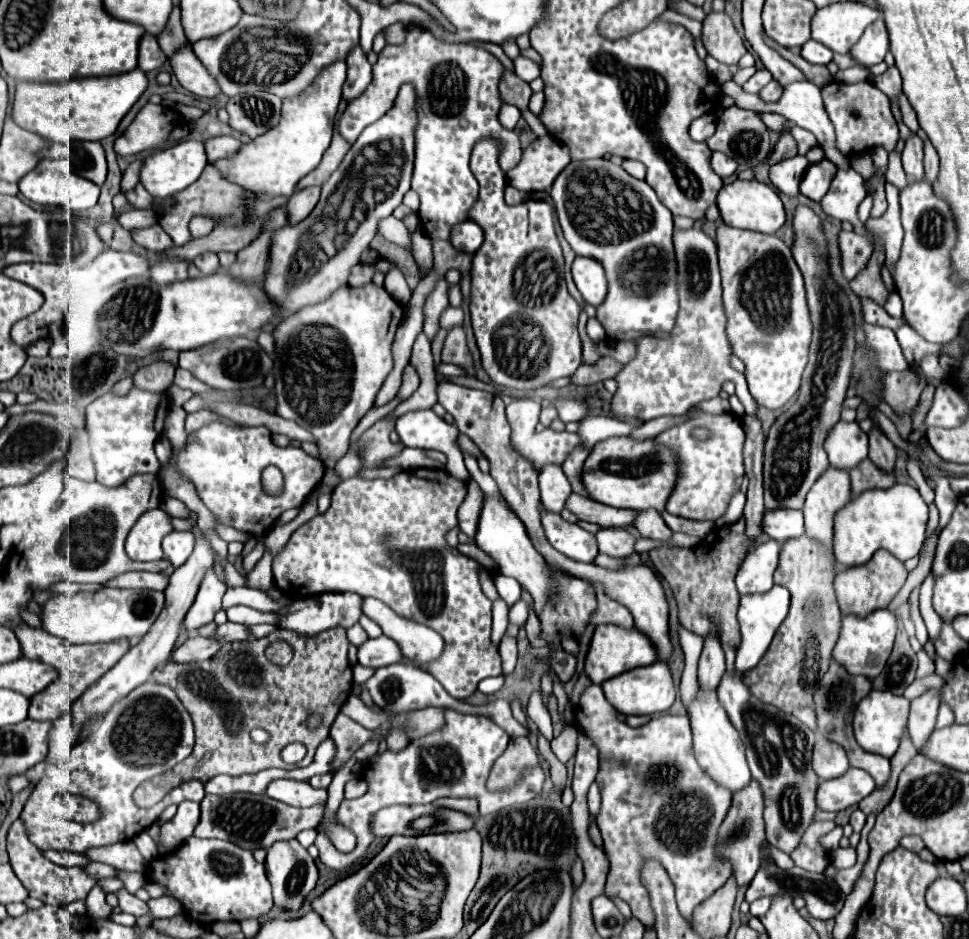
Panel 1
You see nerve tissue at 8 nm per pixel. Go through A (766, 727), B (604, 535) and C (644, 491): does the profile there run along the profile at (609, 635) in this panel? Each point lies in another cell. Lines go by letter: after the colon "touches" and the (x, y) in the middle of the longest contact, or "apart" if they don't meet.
A: apart
B: apart
C: apart

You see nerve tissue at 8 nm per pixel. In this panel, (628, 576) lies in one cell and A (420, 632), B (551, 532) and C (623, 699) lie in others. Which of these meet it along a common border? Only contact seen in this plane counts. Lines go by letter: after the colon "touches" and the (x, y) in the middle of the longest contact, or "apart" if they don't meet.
A: apart
B: touches (565, 554)
C: touches (662, 661)

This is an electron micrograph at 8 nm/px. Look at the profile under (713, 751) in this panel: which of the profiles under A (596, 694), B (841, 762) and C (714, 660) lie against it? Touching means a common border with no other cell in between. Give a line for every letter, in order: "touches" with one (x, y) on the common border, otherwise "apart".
A: touches (697, 761)
B: apart
C: touches (707, 689)

